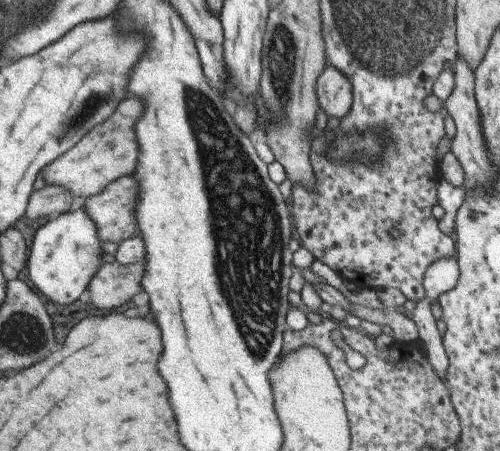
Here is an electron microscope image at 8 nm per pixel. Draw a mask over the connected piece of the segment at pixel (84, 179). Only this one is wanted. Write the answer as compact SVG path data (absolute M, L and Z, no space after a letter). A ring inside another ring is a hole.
M127 97L127 113L119 113L119 111L111 113L107 121L99 123L71 149L67 149L63 155L55 157L53 163L41 169L45 186L63 187L69 191L71 197L87 198L99 193L99 189L105 189L105 185L115 181L117 177L131 175L137 165L137 153L139 153L133 127L141 115L143 115L143 101L137 97Z

